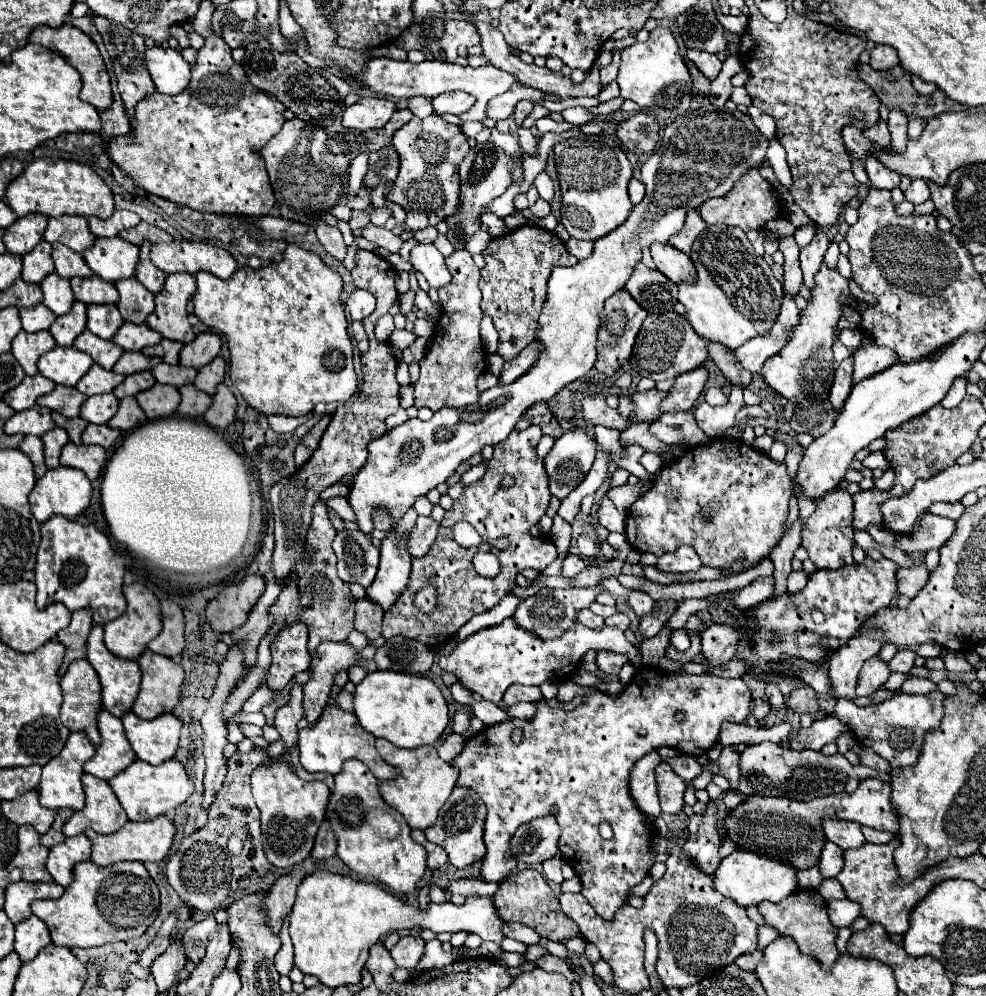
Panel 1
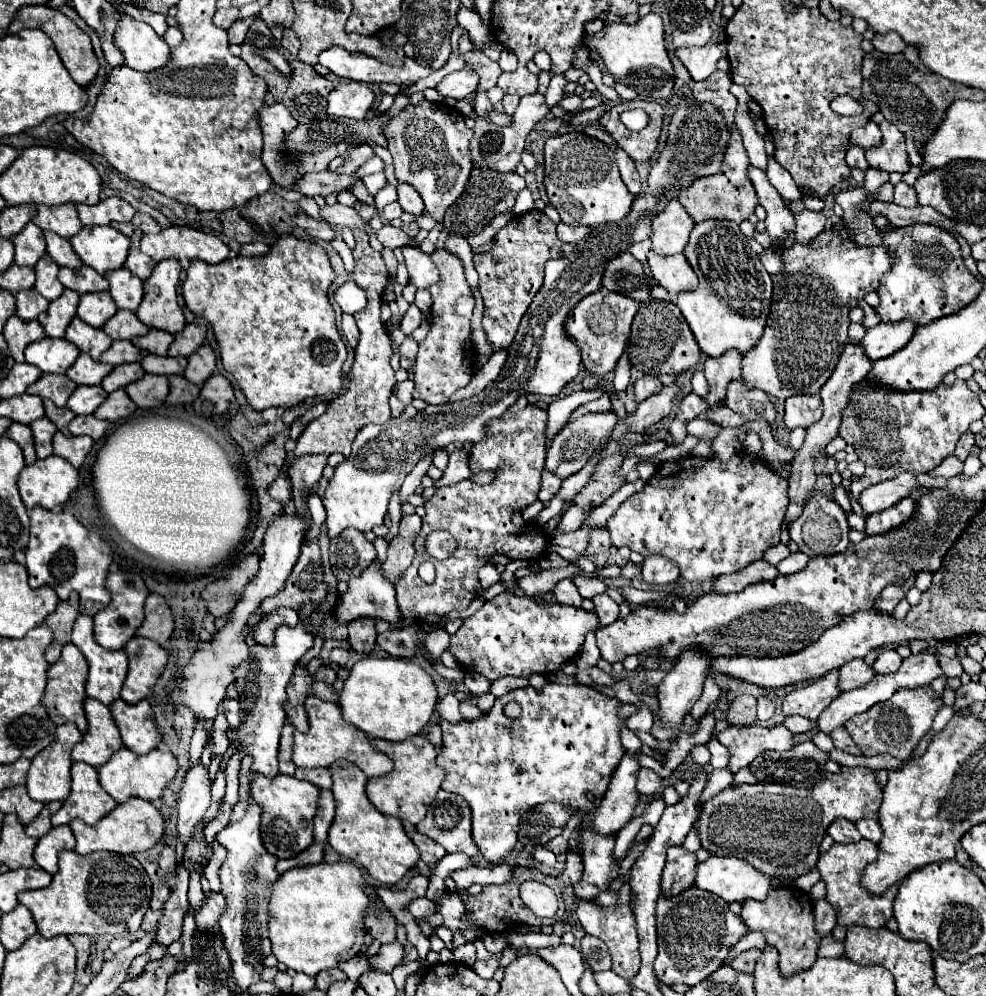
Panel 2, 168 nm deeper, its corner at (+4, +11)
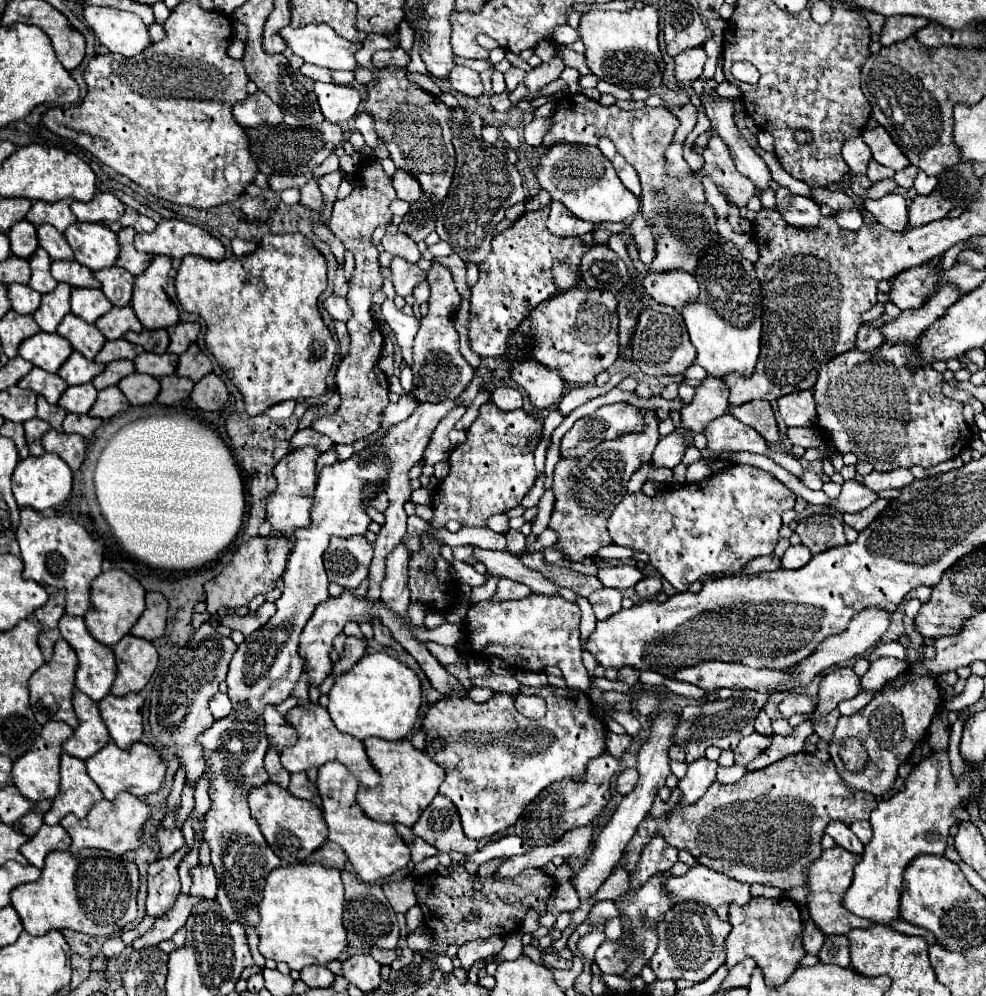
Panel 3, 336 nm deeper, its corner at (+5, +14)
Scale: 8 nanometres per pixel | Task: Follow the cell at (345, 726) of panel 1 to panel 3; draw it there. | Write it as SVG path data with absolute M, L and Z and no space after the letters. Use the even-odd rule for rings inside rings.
M308 702L306 706L296 706L288 712L288 722L296 728L298 732L298 742L286 750L282 750L282 766L288 770L288 772L304 772L308 768L320 768L322 764L330 762L330 760L338 760L342 762L344 766L348 766L348 770L358 778L360 784L368 786L368 788L374 788L378 786L380 778L378 778L378 770L372 768L372 762L368 760L368 754L364 750L364 744L354 738L354 736L348 736L348 734L342 734L328 710L320 704L314 704L314 702Z

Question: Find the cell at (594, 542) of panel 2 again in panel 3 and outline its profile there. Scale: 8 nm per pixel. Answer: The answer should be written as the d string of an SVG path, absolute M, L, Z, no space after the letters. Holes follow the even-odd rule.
M654 408L642 410L646 420L646 430L640 434L624 434L622 438L602 442L590 450L584 458L562 458L554 470L554 494L556 504L550 520L550 528L558 532L558 546L564 556L570 556L574 562L596 556L600 548L610 544L606 532L606 522L614 506L624 498L626 484L630 476L646 462L650 462L652 452L658 444L658 414Z

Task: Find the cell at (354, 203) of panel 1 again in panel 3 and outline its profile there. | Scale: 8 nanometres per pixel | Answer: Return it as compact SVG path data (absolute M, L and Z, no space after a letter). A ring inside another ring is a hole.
M272 176L270 188L276 192L282 192L286 188L302 188L308 182L306 176Z

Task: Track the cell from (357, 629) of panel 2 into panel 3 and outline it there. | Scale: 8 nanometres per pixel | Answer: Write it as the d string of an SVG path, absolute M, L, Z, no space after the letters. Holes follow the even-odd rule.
M348 636L346 638L346 648L340 654L340 660L332 666L332 672L336 676L340 676L342 672L350 670L350 666L354 666L364 654L366 654L366 640L364 638L356 638L356 636Z

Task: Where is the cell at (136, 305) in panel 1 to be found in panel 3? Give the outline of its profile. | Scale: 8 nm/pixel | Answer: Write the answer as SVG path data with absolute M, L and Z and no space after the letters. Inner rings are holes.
M118 266L104 268L94 272L94 276L102 284L102 292L114 306L128 306L132 300L134 290L134 276L128 270L122 270Z

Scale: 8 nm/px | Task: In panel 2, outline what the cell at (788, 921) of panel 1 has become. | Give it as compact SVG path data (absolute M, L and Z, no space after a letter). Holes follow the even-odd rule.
M797 887L771 889L765 901L743 901L741 905L741 921L747 925L747 931L761 931L765 943L779 951L779 973L783 977L791 977L799 971L809 969L817 959L819 935L815 933L813 907L811 899L805 891Z

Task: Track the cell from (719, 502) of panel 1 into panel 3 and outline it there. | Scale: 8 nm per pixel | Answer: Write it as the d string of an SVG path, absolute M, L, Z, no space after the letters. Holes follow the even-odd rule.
M730 464L722 472L702 482L684 482L682 486L664 486L654 498L634 492L626 494L608 520L608 534L614 544L646 552L650 564L678 590L686 592L692 582L704 582L712 574L738 574L748 560L772 554L782 526L782 512L794 508L796 494L770 472L746 464Z

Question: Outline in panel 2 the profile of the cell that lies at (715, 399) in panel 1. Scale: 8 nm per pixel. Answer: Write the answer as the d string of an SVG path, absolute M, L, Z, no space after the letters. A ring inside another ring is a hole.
M697 369L697 371L695 371L695 375L693 375L693 379L691 379L691 387L693 387L693 393L697 393L697 395L707 393L707 379L705 379L703 369Z

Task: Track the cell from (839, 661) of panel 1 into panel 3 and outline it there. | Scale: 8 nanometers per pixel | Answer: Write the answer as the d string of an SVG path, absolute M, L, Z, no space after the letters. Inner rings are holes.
M790 692L782 702L780 702L780 712L790 718L792 714L810 714L814 712L814 700L808 698L806 694L798 694L798 692Z

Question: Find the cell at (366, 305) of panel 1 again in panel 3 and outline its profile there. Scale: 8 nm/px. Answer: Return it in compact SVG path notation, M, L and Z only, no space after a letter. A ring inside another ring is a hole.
M330 294L326 300L324 300L324 308L328 310L328 314L334 318L334 320L342 320L346 322L350 318L350 304L344 296L336 296L336 294Z

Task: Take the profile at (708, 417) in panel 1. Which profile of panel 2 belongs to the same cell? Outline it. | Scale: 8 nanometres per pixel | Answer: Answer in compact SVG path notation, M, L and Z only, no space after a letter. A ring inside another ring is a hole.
M695 393L685 395L683 401L681 401L681 405L679 405L679 409L677 409L677 413L675 413L675 419L673 419L671 427L669 427L669 433L671 435L685 433L687 421L695 419L703 411L707 411L707 405L703 405L703 399L699 395L695 395Z

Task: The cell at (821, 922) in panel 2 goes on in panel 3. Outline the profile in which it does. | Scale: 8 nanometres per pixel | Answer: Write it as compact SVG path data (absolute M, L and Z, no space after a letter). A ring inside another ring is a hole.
M806 922L806 928L804 928L804 948L806 948L806 952L810 952L810 954L818 954L818 950L822 948L822 944L824 944L824 940L826 940L826 934L822 934L822 930L818 930L816 926L814 926L814 922Z

